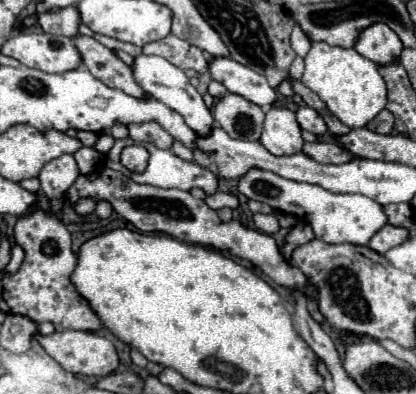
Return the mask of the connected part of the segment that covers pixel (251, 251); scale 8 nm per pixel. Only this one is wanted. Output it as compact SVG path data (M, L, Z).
M102 168L98 172L96 178L90 178L88 174L80 174L76 178L76 182L66 190L64 198L72 204L76 204L80 198L92 198L92 200L108 200L112 204L112 208L126 218L130 224L134 224L140 232L144 234L152 234L152 232L162 232L168 234L176 240L182 242L190 242L190 244L202 244L202 246L212 246L216 250L226 250L232 256L250 260L254 266L262 268L262 272L266 276L270 276L276 284L286 286L288 290L296 288L296 284L300 284L300 288L304 288L304 292L312 292L312 288L306 284L306 276L296 268L288 268L288 264L284 264L284 258L280 256L280 250L274 242L272 236L264 234L264 232L256 232L256 230L244 230L244 226L236 220L232 222L222 222L218 218L218 214L206 206L204 200L196 200L190 192L178 190L178 188L156 188L156 186L148 186L148 184L136 184L134 180L126 178L124 174L110 170L110 168Z

